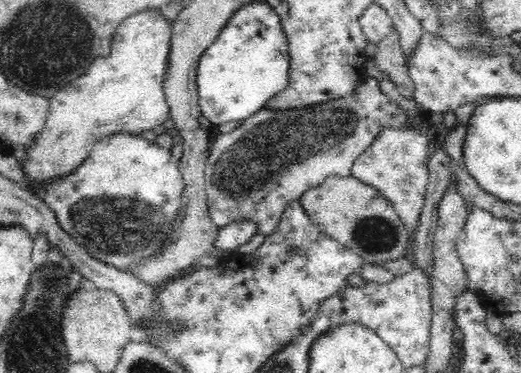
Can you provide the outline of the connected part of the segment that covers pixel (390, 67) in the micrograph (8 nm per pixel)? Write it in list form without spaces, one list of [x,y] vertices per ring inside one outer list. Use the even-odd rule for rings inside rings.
[[[393,28],[386,38],[377,43],[373,60],[378,69],[388,73],[388,78],[397,88],[397,93],[412,99],[415,93],[415,84],[410,78],[409,70],[405,64],[405,54],[399,42],[398,31]]]

